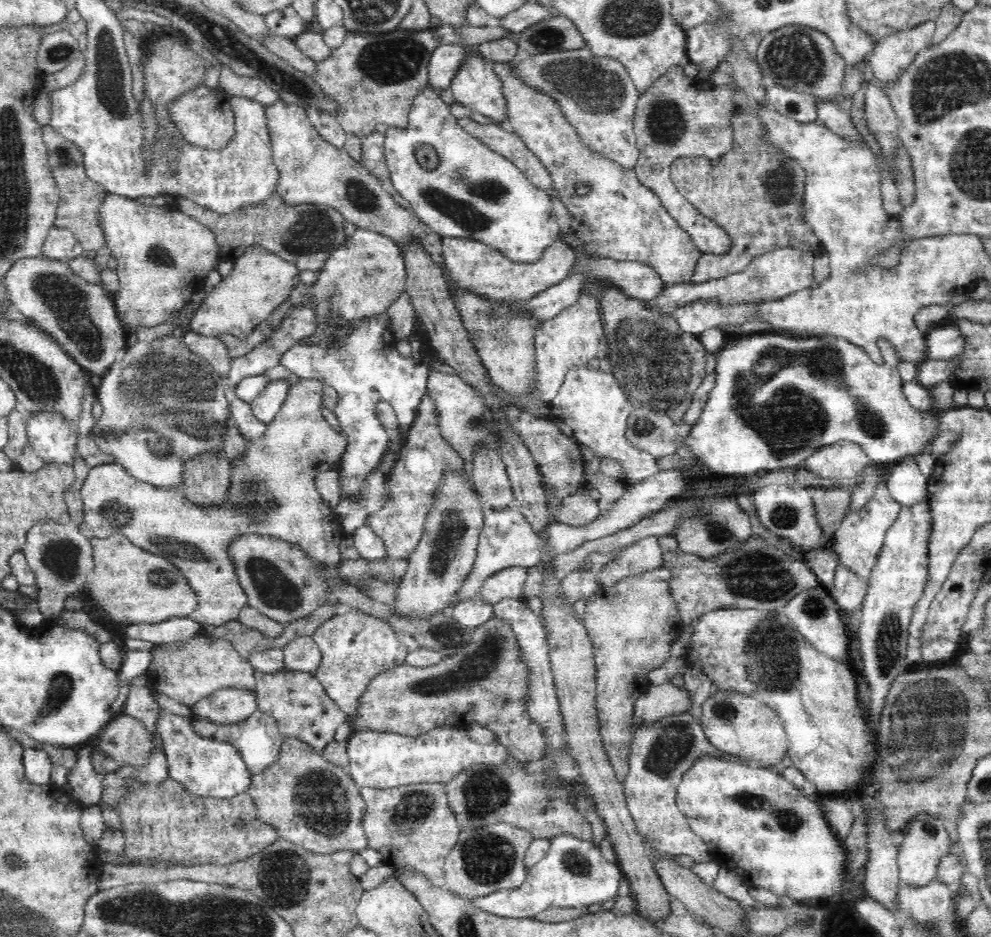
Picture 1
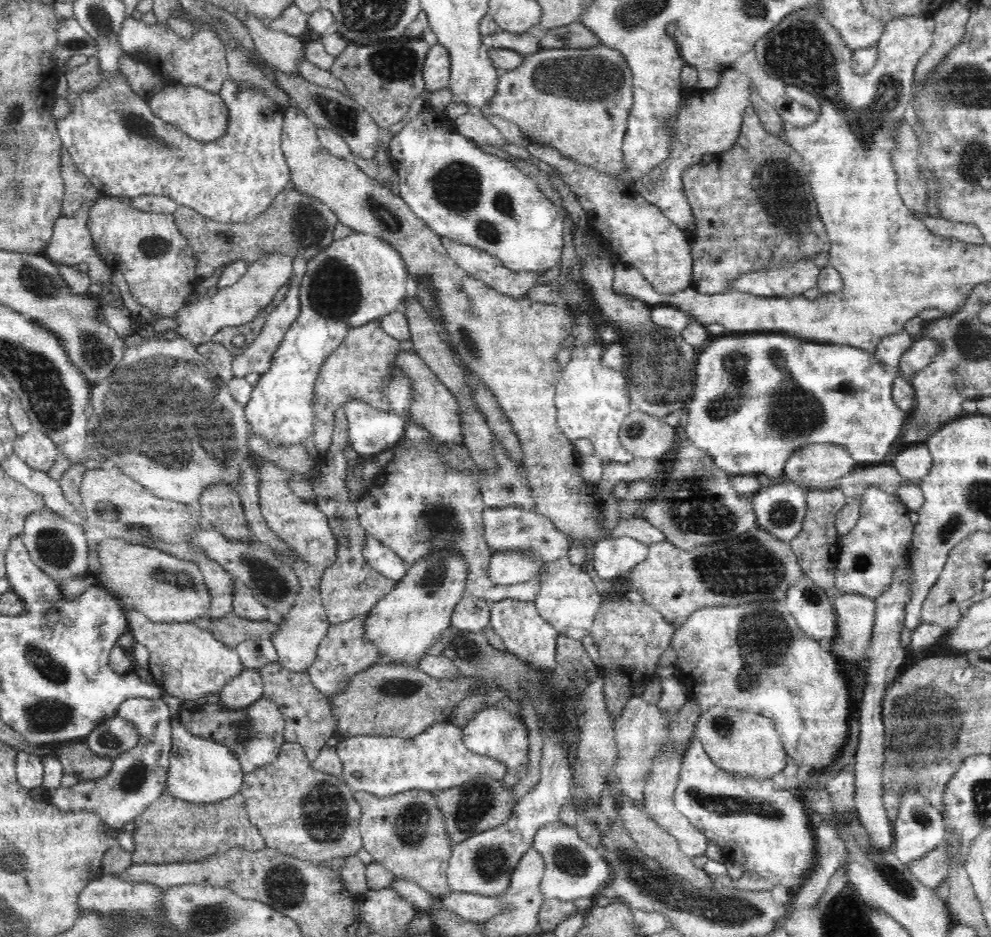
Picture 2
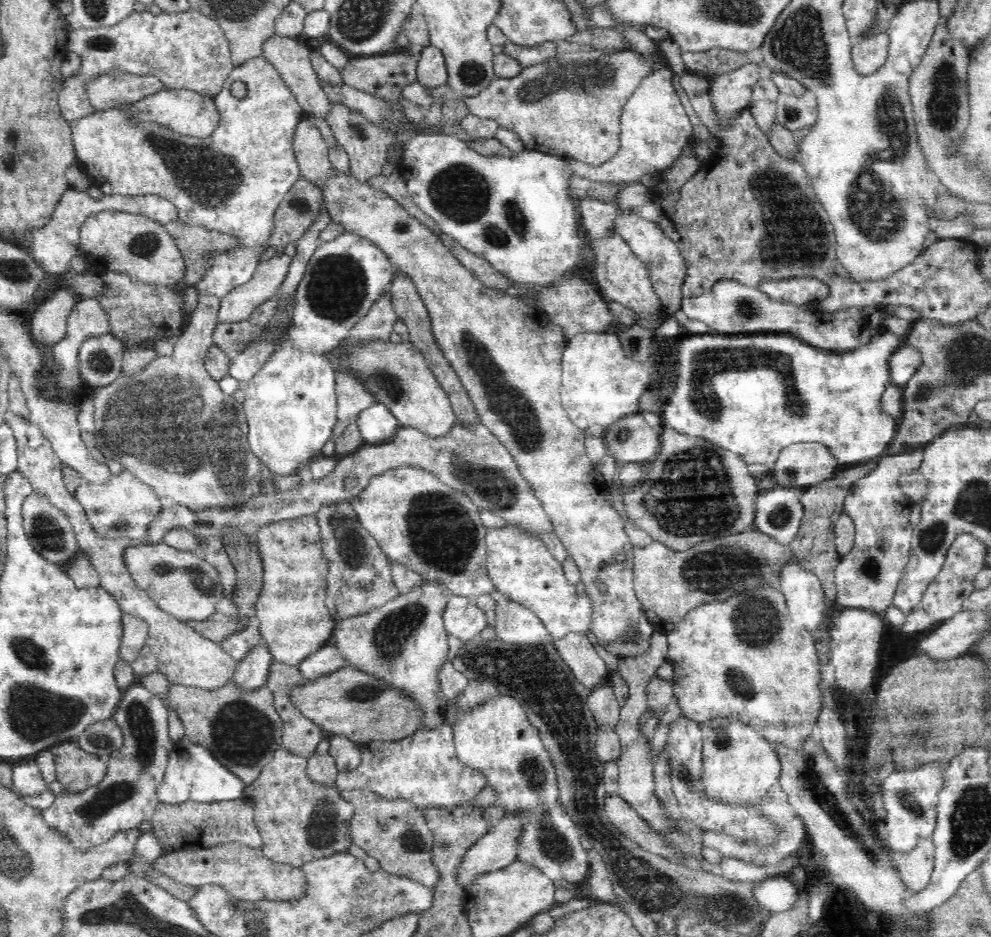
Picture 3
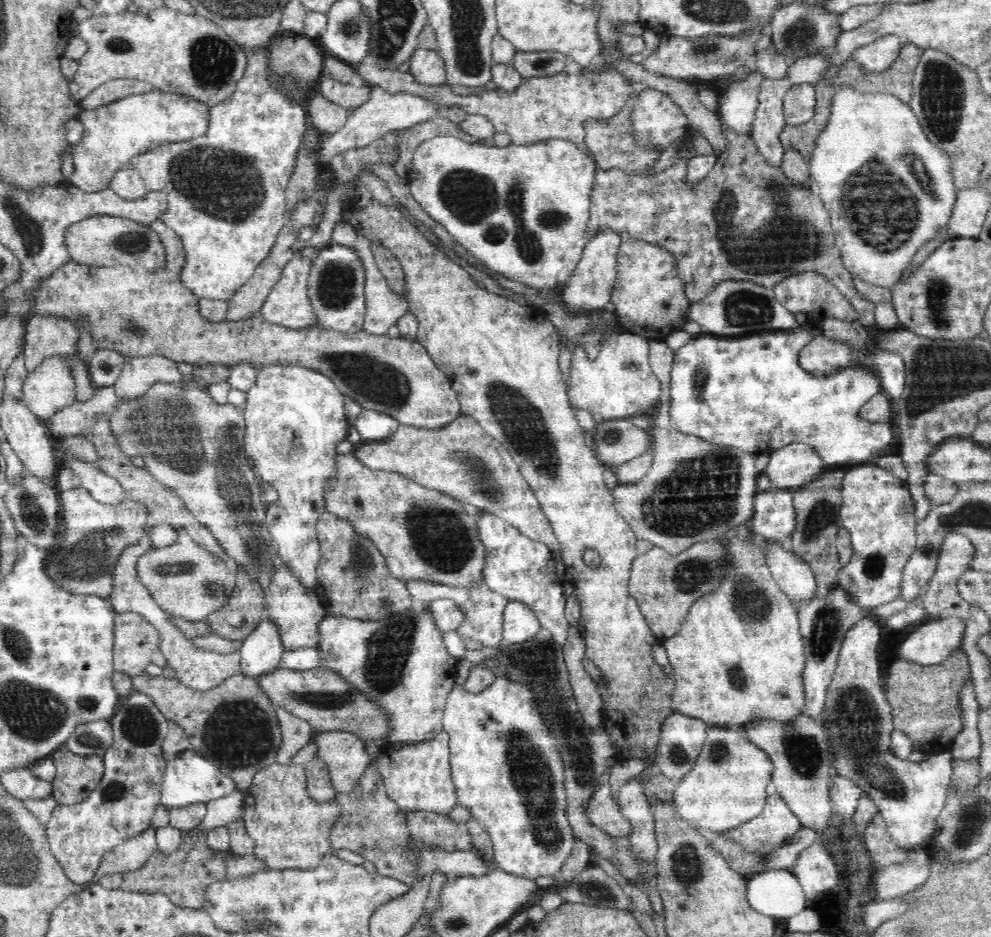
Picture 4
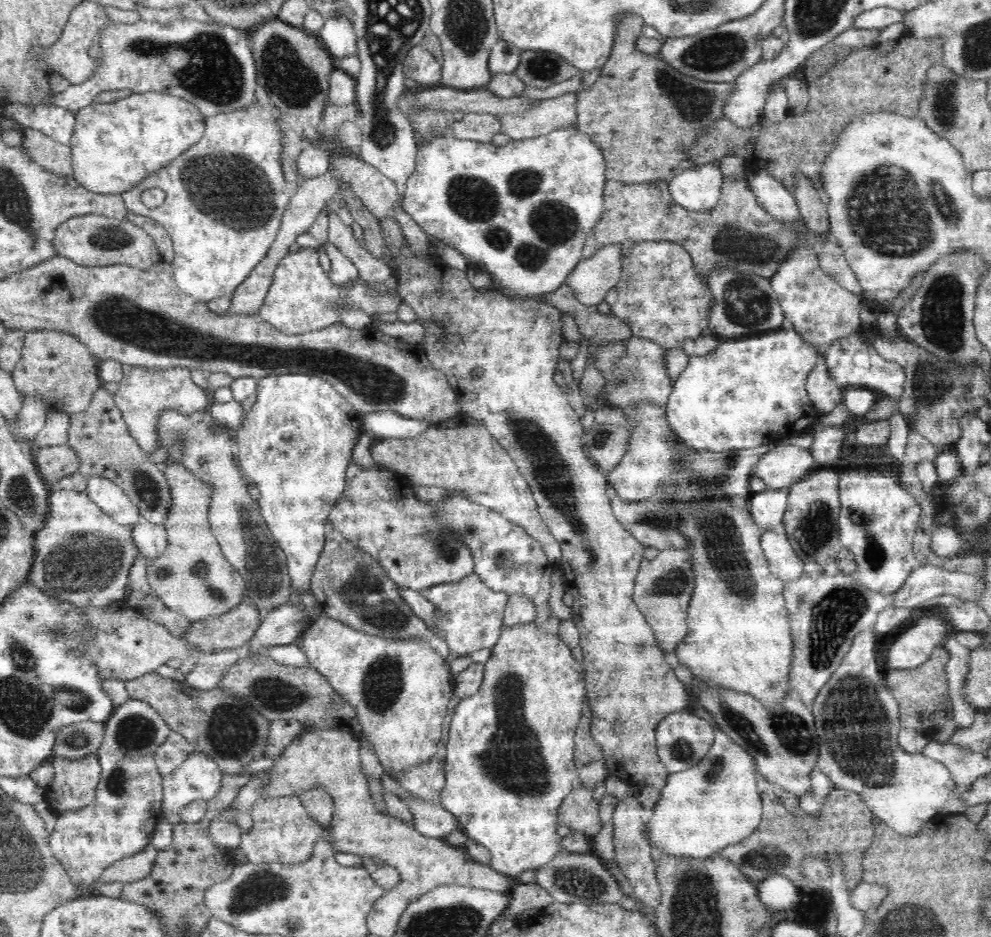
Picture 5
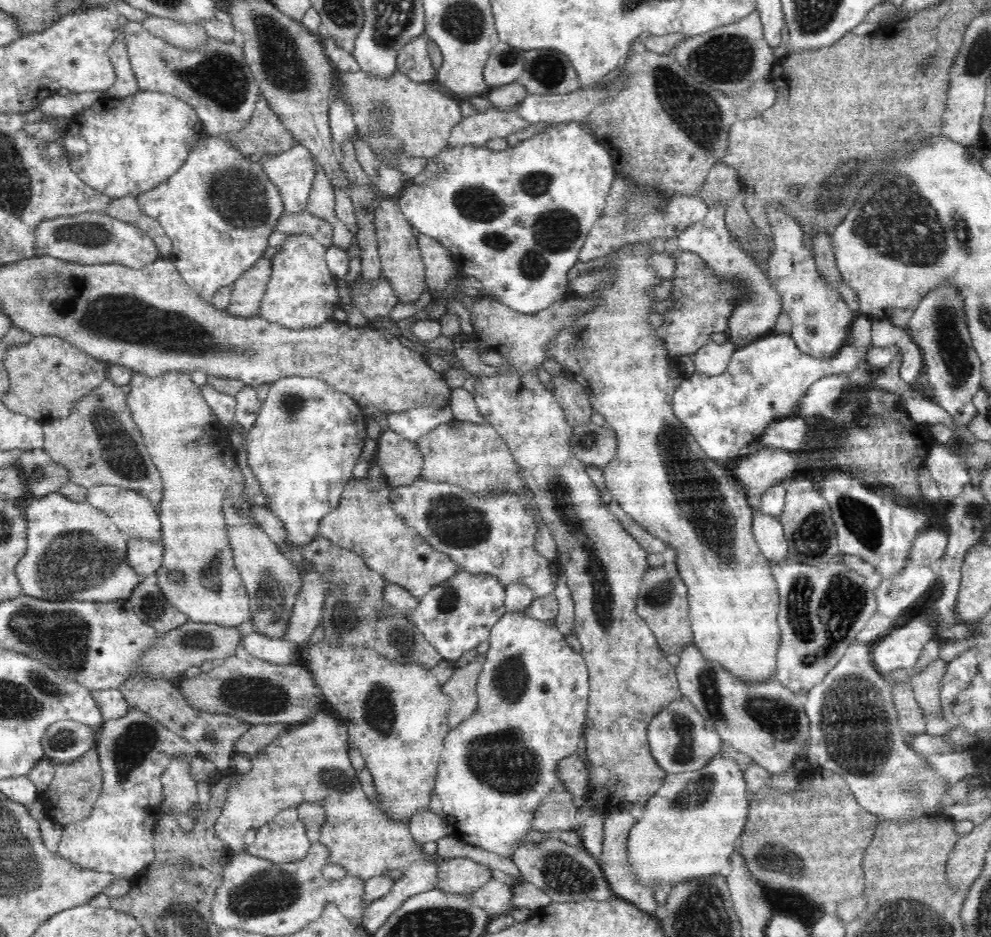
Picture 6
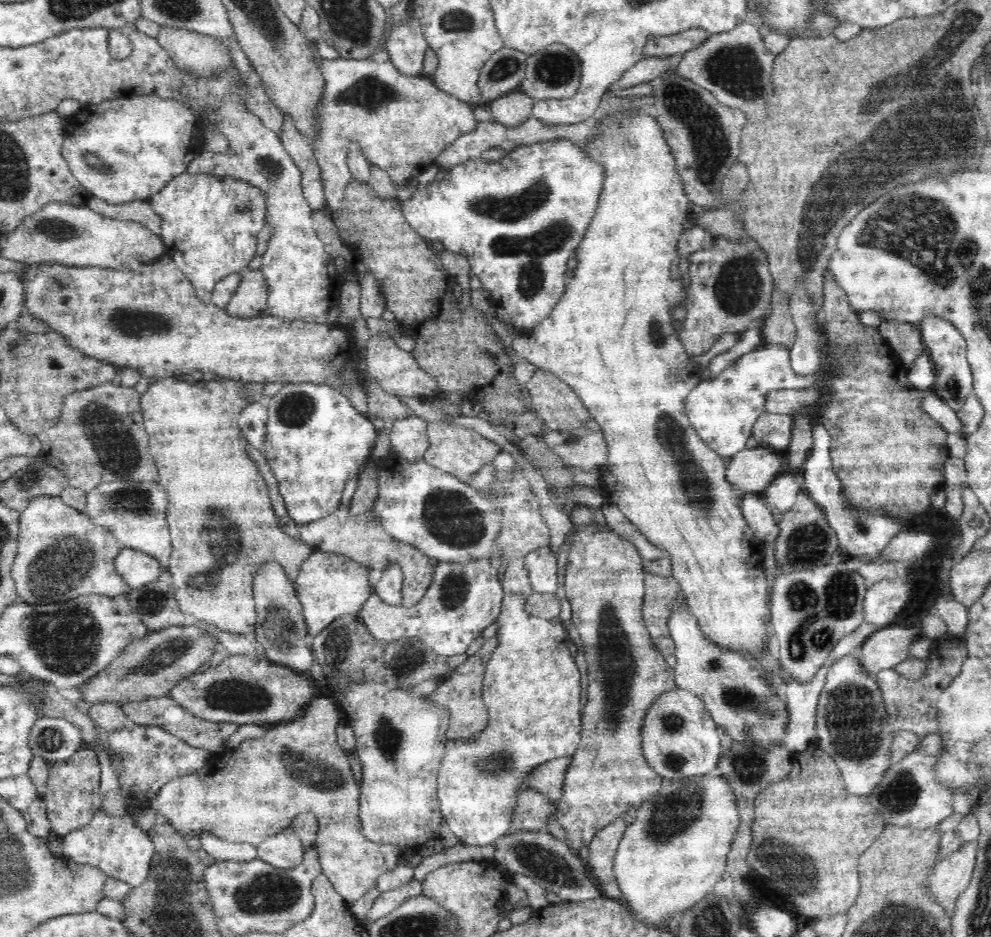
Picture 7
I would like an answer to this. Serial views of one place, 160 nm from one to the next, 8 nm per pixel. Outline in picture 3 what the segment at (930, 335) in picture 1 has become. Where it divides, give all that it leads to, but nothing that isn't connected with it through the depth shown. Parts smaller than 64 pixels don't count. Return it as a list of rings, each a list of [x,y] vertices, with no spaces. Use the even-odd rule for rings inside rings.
[[[902,344],[891,355],[889,360],[890,382],[904,389],[921,365],[921,352],[910,345]]]

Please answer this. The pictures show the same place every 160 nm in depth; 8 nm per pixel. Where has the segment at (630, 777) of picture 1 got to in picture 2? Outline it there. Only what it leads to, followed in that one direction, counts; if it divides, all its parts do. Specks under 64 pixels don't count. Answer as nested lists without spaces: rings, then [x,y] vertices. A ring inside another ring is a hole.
[[[667,741],[659,751],[659,754],[654,756],[654,762],[652,762],[652,768],[650,768],[650,772],[648,772],[648,778],[644,780],[646,788],[644,788],[643,810],[644,813],[652,817],[662,829],[676,837],[682,853],[689,857],[695,857],[704,855],[708,838],[706,838],[706,835],[702,834],[702,832],[700,832],[700,830],[698,830],[685,816],[682,816],[682,814],[678,812],[673,801],[675,788],[679,781],[682,757],[688,747],[690,747],[688,741],[683,742],[682,745],[676,745],[676,742]]]

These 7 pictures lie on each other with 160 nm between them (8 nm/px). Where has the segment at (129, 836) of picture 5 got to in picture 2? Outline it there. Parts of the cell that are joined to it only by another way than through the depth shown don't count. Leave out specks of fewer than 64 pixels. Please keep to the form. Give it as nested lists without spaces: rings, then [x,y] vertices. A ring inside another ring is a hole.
[[[129,698],[119,706],[117,716],[136,727],[140,741],[138,746],[134,750],[119,754],[113,760],[110,772],[102,778],[84,781],[68,788],[60,786],[50,790],[49,797],[51,803],[64,814],[87,810],[97,814],[107,827],[122,829],[126,823],[136,820],[151,802],[158,800],[167,788],[169,760],[173,752],[173,714],[169,706],[160,699]]]

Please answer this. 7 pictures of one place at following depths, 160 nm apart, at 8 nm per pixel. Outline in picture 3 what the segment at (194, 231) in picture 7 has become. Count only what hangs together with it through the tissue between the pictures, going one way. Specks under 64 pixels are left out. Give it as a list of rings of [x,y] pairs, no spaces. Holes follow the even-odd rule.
[[[264,56],[250,58],[249,61],[244,62],[244,65],[238,66],[232,71],[222,90],[214,98],[216,108],[218,109],[220,115],[220,122],[218,122],[218,128],[214,130],[214,133],[210,137],[200,138],[200,137],[190,137],[187,135],[178,134],[170,129],[162,127],[162,125],[154,122],[142,122],[134,123],[129,117],[129,106],[131,103],[123,103],[120,106],[114,106],[114,108],[108,108],[108,110],[96,110],[94,114],[88,114],[85,118],[74,120],[69,122],[72,132],[72,142],[74,145],[74,152],[76,153],[76,160],[84,172],[89,176],[93,188],[99,188],[102,190],[103,194],[121,194],[122,196],[137,197],[144,194],[157,194],[158,196],[167,198],[172,201],[176,208],[178,209],[178,219],[180,222],[187,224],[188,226],[203,226],[204,228],[209,228],[210,230],[217,230],[218,232],[223,232],[233,236],[235,240],[239,240],[239,247],[234,247],[233,249],[224,251],[218,251],[215,255],[211,256],[210,260],[210,270],[205,273],[205,275],[197,282],[194,287],[197,293],[200,295],[214,295],[220,298],[224,298],[226,294],[230,294],[231,290],[236,287],[246,284],[254,273],[256,273],[258,264],[261,262],[260,254],[266,250],[266,244],[270,240],[270,234],[274,230],[274,212],[278,210],[282,198],[284,198],[287,192],[292,188],[292,185],[301,177],[300,165],[296,161],[296,155],[294,155],[294,136],[296,133],[296,128],[298,124],[306,117],[306,113],[288,87],[280,71],[278,71]],[[234,82],[244,82],[247,86],[246,95],[243,98],[236,98],[232,95],[230,88]]]

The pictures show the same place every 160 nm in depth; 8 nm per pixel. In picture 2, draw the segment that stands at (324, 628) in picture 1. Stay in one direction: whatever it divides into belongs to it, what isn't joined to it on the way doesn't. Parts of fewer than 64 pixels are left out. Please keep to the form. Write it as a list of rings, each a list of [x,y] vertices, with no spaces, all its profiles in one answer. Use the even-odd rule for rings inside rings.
[[[366,616],[356,617],[348,622],[330,624],[328,632],[317,650],[316,660],[307,668],[313,685],[327,697],[337,695],[349,681],[349,678],[379,661],[378,649],[364,640],[364,621]]]

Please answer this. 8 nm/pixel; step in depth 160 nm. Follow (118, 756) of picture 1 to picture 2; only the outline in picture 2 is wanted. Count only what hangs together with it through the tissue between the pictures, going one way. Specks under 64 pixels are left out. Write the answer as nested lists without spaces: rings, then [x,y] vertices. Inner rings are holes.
[[[118,716],[99,724],[84,739],[88,749],[112,760],[119,754],[134,750],[140,742],[136,727]]]

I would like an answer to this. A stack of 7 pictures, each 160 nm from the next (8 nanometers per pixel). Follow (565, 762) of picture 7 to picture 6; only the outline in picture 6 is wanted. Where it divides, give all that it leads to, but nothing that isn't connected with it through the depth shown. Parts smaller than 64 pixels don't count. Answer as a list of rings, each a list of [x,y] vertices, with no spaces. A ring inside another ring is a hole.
[[[576,752],[562,758],[557,764],[557,777],[562,782],[562,789],[573,795],[575,806],[584,805],[589,790],[589,774],[580,754]]]

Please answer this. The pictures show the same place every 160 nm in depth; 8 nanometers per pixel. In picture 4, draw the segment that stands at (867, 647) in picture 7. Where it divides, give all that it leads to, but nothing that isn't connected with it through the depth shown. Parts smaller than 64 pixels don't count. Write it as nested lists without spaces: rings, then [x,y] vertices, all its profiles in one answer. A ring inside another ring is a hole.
[[[955,617],[944,619],[928,619],[912,629],[910,636],[900,644],[898,658],[917,662],[924,666],[940,664],[950,652],[961,646],[965,635],[966,622]]]

